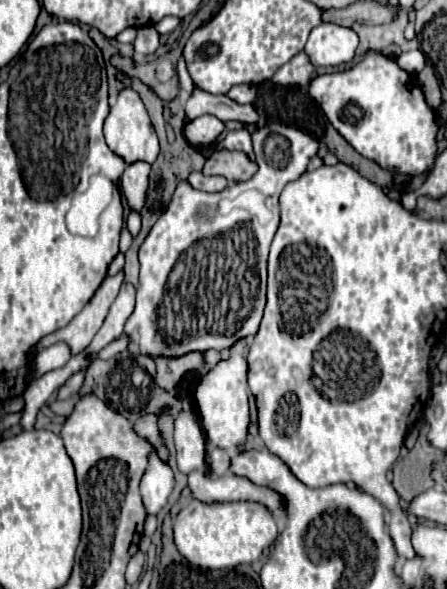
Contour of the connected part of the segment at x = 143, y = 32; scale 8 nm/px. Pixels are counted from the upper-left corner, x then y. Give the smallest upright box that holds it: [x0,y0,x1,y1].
[135,27,159,55]

